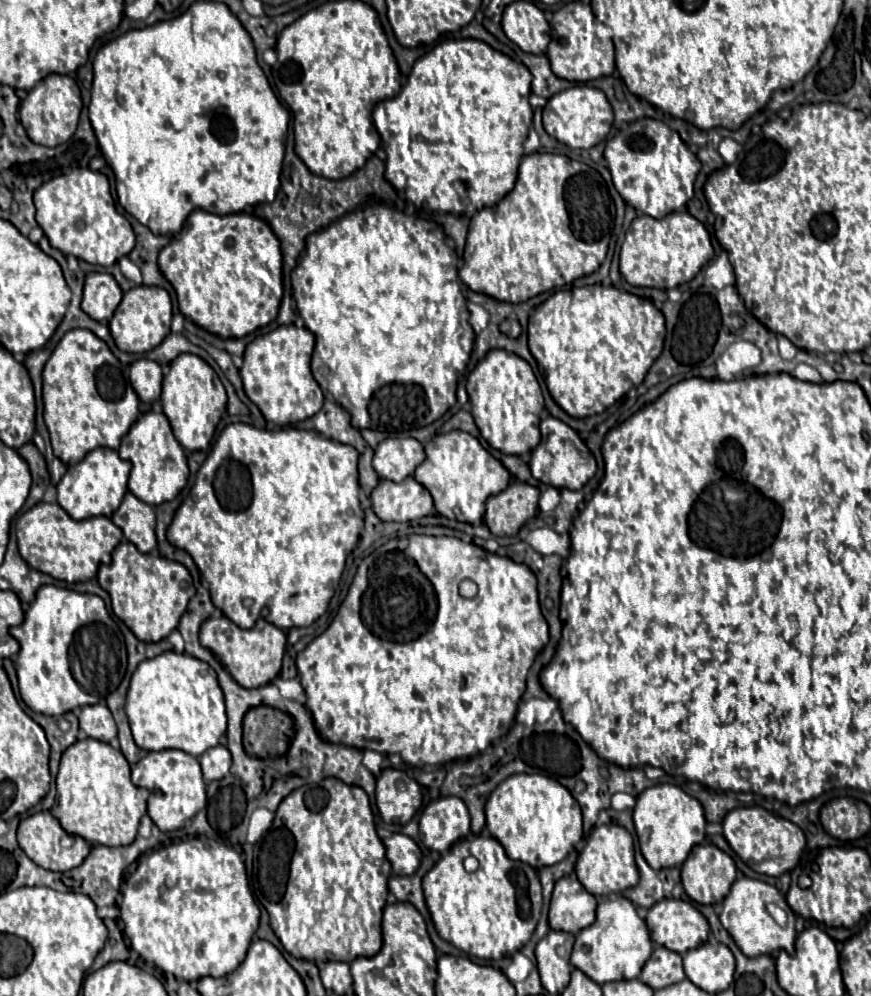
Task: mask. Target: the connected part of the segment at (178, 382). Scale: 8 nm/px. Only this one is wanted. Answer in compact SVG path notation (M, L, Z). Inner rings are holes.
M183 354L169 364L169 372L163 378L161 404L179 444L187 450L205 450L227 406L227 394L217 372L203 358Z

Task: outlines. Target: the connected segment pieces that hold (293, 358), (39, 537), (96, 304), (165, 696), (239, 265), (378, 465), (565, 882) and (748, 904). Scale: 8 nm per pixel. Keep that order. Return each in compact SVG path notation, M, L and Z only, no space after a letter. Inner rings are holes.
M289 324L257 336L245 348L241 366L245 394L263 412L265 420L275 424L293 424L321 410L323 390L319 388L309 368L313 344L315 338L307 328L297 328L295 324Z
M39 502L15 522L19 552L31 568L45 572L65 582L91 580L101 564L111 562L113 548L123 540L123 532L111 524L107 516L93 516L85 520L73 520L59 504Z
M91 272L85 276L85 290L81 308L97 322L107 324L121 302L121 288L111 274Z
M173 650L143 660L137 666L131 676L125 712L135 744L141 750L177 748L199 756L207 748L217 746L227 732L225 700L215 670L195 656Z
M195 210L187 218L181 234L175 234L171 244L159 254L159 268L177 292L179 310L201 328L223 338L241 338L277 318L283 296L281 264L281 244L275 232L271 232L271 226L257 216L243 212L217 216L205 210Z
M387 438L375 450L373 468L379 478L401 482L407 476L413 476L423 460L423 446L415 438Z
M573 874L563 876L563 880L559 880L553 890L549 926L553 930L577 934L579 930L595 922L595 908L595 896L589 894Z
M739 878L733 882L727 898L723 900L723 910L719 914L721 924L725 926L725 930L733 936L733 940L737 942L737 946L743 950L745 956L761 956L761 954L773 954L775 950L783 950L783 948L791 948L791 944L795 942L795 914L791 912L789 904L785 902L785 896L771 884L763 882L763 880L753 880L753 878ZM775 902L779 904L787 916L789 922L785 926L779 926L771 914L765 910L765 904Z

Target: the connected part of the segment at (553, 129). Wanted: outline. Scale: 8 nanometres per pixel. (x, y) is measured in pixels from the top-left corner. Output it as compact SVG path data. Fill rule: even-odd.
M571 86L549 98L543 108L543 126L549 136L555 136L559 142L571 148L593 148L609 134L613 124L613 108L603 90L593 86Z

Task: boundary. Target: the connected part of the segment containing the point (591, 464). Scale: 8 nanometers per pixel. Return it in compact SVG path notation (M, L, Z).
M547 416L545 420L541 420L541 442L531 452L529 468L531 468L533 478L537 478L539 482L543 482L547 486L581 490L593 478L597 464L595 464L595 458L589 452L589 448L585 446L585 442L579 438L579 434L573 428L569 428L559 418Z

